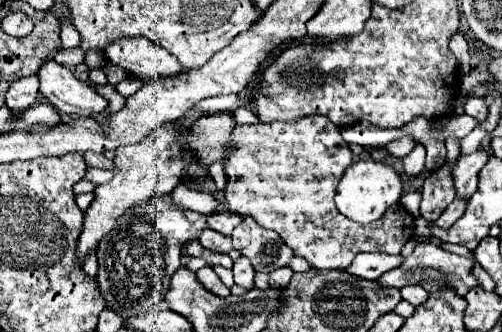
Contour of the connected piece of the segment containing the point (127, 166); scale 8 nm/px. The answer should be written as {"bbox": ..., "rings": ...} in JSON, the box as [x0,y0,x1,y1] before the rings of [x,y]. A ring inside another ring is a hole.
{"bbox":[77,124,183,264],"rings":[[[163,124],[155,130],[151,130],[141,142],[117,148],[115,156],[115,176],[107,182],[95,188],[95,200],[85,210],[85,224],[83,232],[77,242],[77,260],[79,264],[85,264],[87,256],[97,250],[99,242],[117,226],[117,218],[133,210],[135,206],[145,206],[153,198],[161,194],[169,194],[181,180],[183,174],[183,144],[177,142],[175,136],[177,124]]]}

